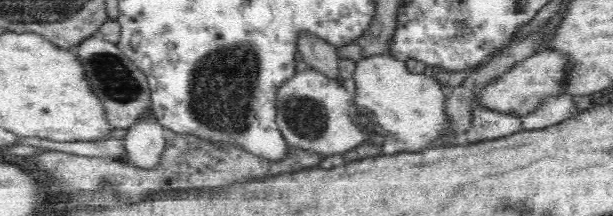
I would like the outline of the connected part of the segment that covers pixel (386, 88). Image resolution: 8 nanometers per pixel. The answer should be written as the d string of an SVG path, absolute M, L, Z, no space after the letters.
M375 56L362 61L357 65L353 75L356 87L355 105L363 111L371 111L380 127L386 131L383 138L382 154L394 155L399 153L418 153L424 149L443 145L445 140L464 141L456 135L453 123L447 117L447 94L444 94L444 85L438 84L433 77L425 74L408 73L405 61L392 56Z

